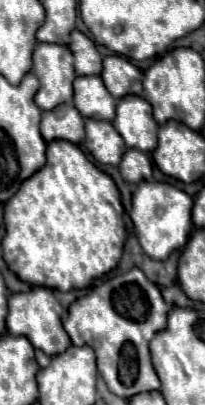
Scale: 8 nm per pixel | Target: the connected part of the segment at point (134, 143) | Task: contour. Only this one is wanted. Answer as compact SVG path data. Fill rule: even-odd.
M126 96L118 100L116 120L112 122L128 148L150 154L156 148L158 124L150 114L150 104L140 96Z

